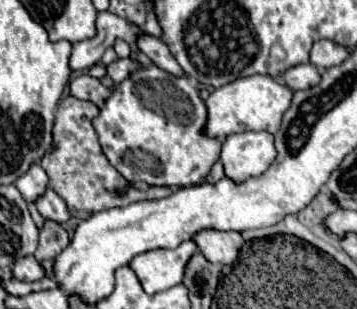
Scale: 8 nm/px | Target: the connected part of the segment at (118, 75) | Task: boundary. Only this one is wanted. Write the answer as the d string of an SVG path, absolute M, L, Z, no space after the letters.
M118 58L118 60L114 60L114 62L110 62L110 64L106 66L106 72L108 72L108 76L118 84L118 82L122 82L124 78L128 78L130 72L136 70L136 68L138 68L138 64L136 64L134 60L130 60L130 58Z

